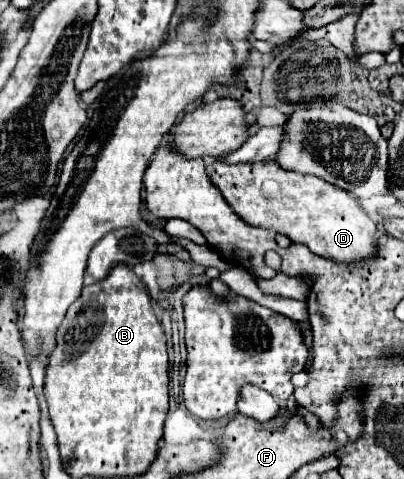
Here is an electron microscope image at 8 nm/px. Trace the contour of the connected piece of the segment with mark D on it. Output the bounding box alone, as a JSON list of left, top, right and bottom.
[206,159,376,263]

